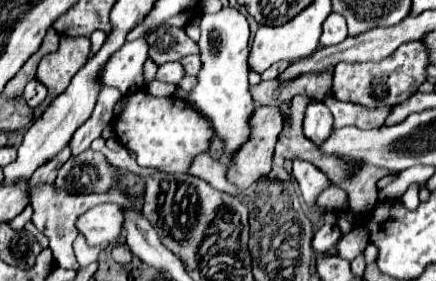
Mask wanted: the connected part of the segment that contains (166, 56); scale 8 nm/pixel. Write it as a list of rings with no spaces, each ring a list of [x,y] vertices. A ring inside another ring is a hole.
[[[159,26],[147,36],[149,58],[161,66],[167,62],[177,62],[183,56],[197,54],[199,46],[185,34],[185,30],[175,30],[171,26]]]

